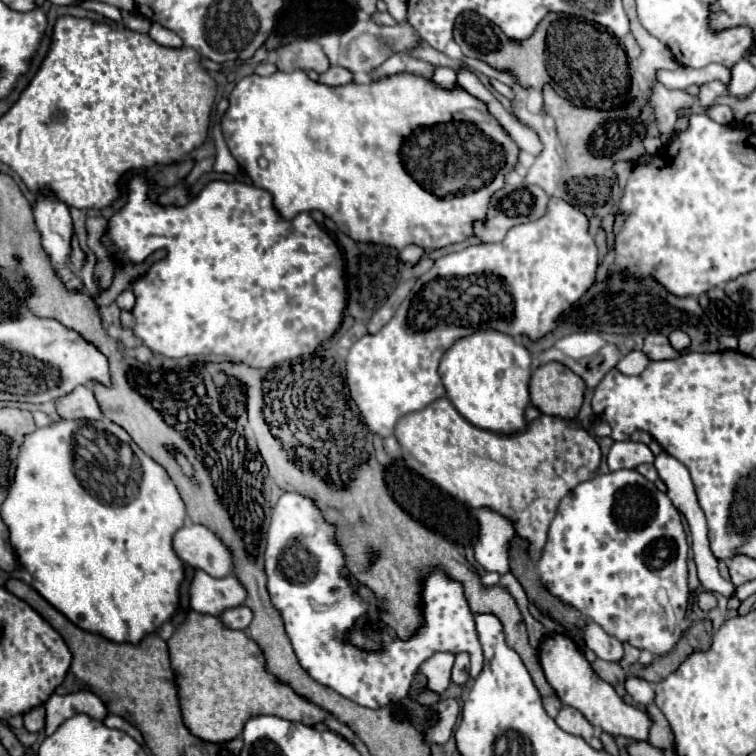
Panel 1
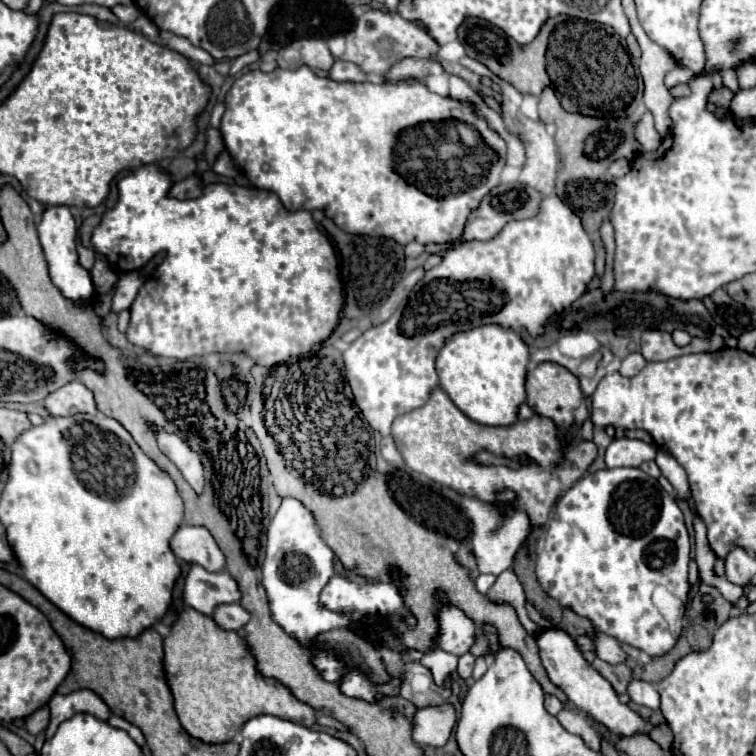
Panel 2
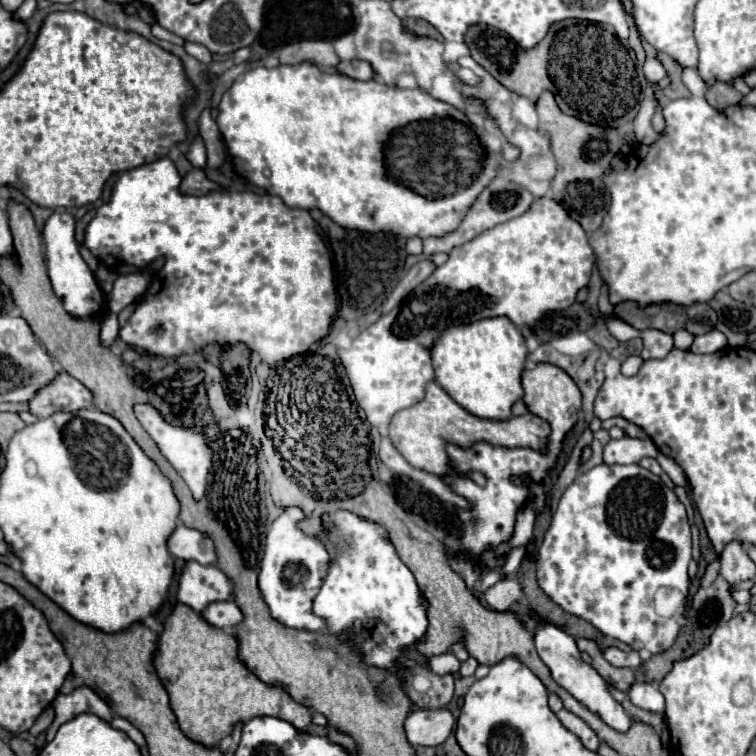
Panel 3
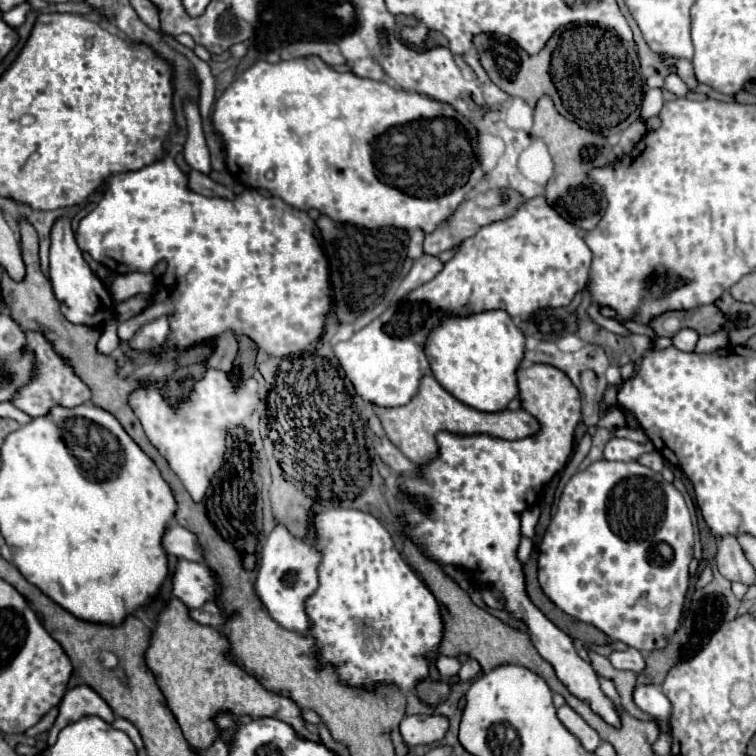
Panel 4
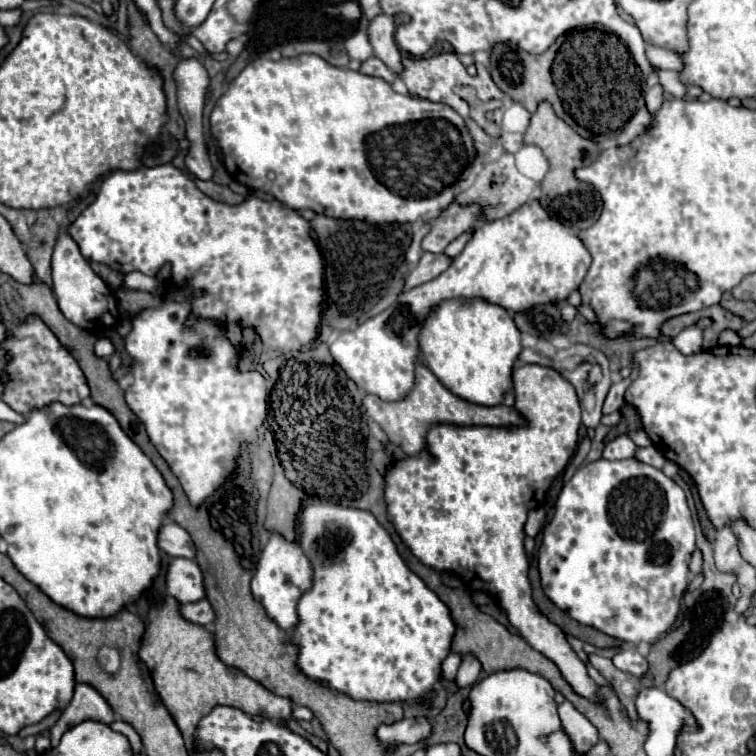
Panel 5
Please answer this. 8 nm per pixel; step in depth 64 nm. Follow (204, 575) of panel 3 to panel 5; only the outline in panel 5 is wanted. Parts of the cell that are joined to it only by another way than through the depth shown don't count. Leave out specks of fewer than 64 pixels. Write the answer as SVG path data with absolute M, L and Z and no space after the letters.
M172 558L166 568L166 592L182 604L202 600L204 586L198 564L194 560Z

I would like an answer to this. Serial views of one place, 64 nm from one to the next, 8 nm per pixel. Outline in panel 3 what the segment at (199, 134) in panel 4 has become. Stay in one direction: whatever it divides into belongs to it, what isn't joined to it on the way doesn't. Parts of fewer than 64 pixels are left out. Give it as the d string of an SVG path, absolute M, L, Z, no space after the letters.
M196 136L190 144L190 150L186 152L186 158L194 168L206 168L206 148L200 136Z

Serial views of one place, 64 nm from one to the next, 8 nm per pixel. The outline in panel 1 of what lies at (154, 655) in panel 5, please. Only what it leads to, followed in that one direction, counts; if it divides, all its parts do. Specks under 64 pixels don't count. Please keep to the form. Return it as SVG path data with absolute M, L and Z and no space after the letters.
M190 610L186 620L176 628L172 638L168 640L168 652L170 652L170 666L176 676L182 720L186 728L204 742L228 742L242 734L242 728L250 718L260 714L280 716L290 722L304 722L306 726L316 726L324 718L328 718L328 712L308 702L306 698L298 696L288 684L280 682L276 676L266 672L262 650L252 638L246 636L246 632L224 628L220 618L216 616L200 616L198 612Z

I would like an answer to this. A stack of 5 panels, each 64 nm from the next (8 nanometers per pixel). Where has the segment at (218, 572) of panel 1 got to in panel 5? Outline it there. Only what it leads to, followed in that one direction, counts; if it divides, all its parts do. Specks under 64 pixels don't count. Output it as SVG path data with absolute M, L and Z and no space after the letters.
M166 520L158 530L158 548L168 556L182 556L182 558L196 556L196 550L188 532L170 520Z

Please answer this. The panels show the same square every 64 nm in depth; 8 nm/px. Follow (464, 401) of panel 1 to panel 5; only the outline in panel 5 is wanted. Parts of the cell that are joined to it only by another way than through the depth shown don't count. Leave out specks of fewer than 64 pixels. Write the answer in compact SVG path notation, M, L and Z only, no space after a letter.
M484 298L442 300L432 310L418 336L426 366L456 396L484 406L500 404L502 394L512 390L512 364L522 350L512 314Z

